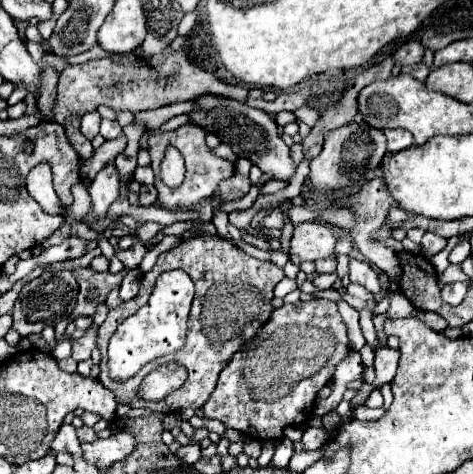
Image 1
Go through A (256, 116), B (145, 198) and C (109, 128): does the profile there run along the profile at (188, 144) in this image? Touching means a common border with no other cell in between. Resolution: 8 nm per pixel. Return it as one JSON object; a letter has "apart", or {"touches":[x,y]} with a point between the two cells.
{"A":{"touches":[199,126]},"B":{"touches":[157,193]},"C":"apart"}

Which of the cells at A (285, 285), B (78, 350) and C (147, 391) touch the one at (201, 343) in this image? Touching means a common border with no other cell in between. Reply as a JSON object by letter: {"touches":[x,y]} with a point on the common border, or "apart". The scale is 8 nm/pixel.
{"A":{"touches":[275,285]},"B":{"touches":[96,337]},"C":{"touches":[166,394]}}

